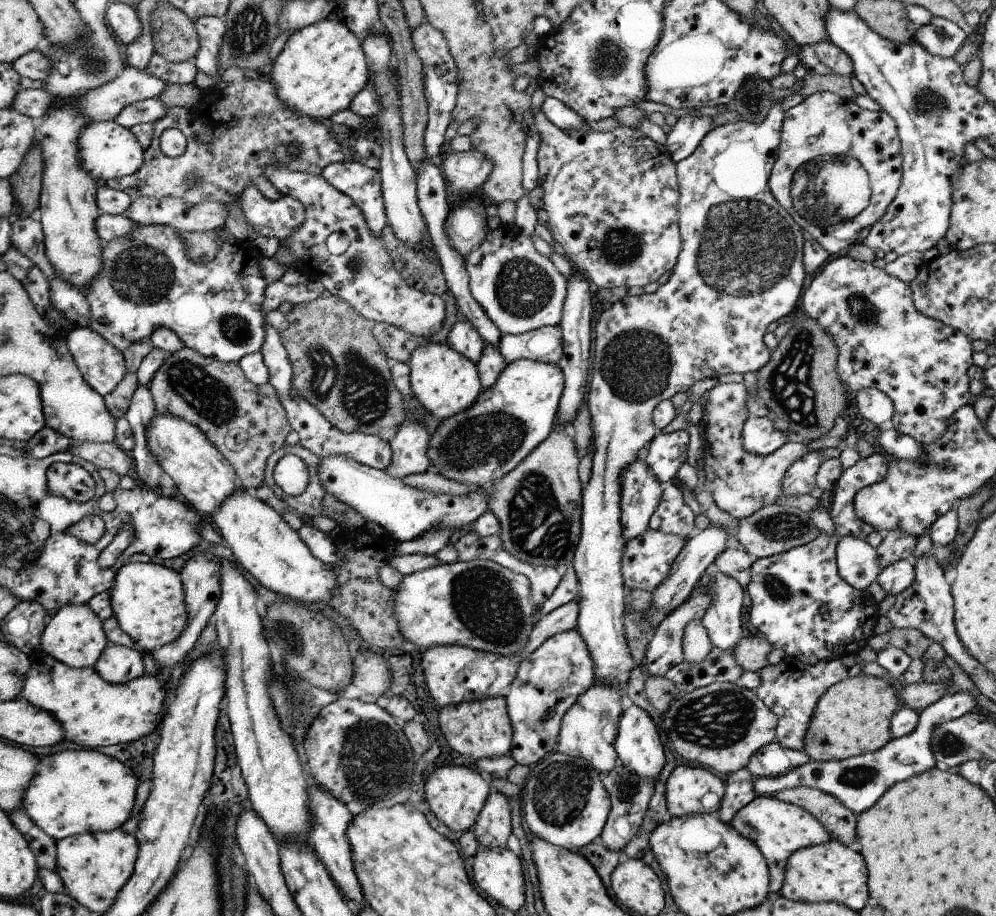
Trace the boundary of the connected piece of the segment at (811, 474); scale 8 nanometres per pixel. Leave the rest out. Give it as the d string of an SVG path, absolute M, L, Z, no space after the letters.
M808 451L791 464L781 482L783 494L786 497L809 495L817 487L816 473L822 461L818 451Z

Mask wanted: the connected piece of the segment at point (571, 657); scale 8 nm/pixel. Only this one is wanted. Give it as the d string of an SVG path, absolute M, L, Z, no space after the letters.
M576 629L547 638L534 652L524 657L511 682L510 694L505 697L513 728L509 755L518 764L528 765L556 750L564 713L594 682L594 661L582 635Z

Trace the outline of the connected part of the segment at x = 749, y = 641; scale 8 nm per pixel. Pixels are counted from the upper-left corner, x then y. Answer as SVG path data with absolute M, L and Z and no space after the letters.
M759 634L742 638L733 653L745 671L758 673L761 668L769 664L768 654L772 649L772 644L765 639L764 635Z

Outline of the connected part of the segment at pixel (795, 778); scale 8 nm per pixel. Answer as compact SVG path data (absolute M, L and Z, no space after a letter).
M961 691L943 696L919 713L917 727L907 735L890 739L888 744L874 752L867 752L842 760L808 761L782 776L755 777L753 787L757 796L774 796L777 792L794 787L812 787L835 796L854 814L868 810L893 784L912 778L921 772L936 767L931 747L931 736L938 725L957 719L963 714L978 709L978 705L969 692Z

